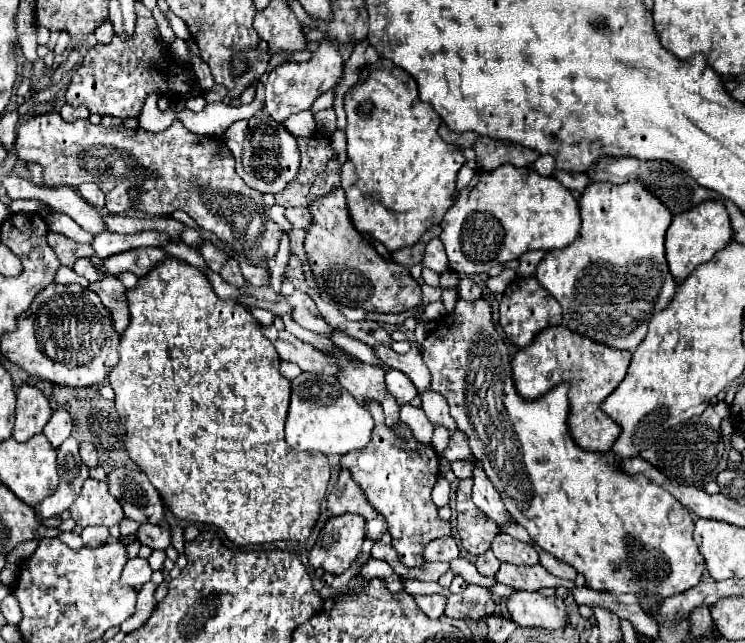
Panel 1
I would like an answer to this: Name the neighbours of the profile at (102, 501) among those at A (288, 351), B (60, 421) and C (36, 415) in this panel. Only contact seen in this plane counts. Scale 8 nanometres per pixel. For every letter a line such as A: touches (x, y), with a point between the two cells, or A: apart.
A: apart
B: apart
C: apart

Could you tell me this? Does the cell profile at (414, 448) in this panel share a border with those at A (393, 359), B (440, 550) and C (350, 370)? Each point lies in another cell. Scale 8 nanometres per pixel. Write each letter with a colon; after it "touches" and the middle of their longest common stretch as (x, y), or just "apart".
A: apart
B: touches (430, 542)
C: touches (383, 413)

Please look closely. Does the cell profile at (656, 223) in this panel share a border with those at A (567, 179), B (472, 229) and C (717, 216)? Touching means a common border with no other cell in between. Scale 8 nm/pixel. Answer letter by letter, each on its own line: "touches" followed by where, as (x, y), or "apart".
A: touches (584, 188)
B: touches (578, 231)
C: touches (665, 253)

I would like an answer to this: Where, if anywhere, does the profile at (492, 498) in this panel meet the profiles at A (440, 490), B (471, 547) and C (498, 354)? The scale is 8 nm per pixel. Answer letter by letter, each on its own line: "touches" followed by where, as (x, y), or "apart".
A: apart
B: touches (480, 508)
C: touches (498, 493)

